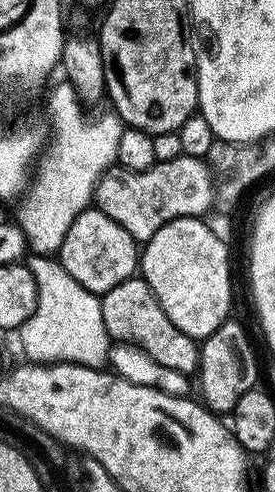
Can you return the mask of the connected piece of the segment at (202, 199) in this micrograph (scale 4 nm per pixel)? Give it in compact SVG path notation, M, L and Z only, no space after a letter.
M185 155L172 159L171 161L155 161L152 167L144 171L132 171L121 167L111 167L103 173L102 178L98 180L98 185L94 189L93 204L108 219L116 219L128 235L132 235L134 240L144 243L164 227L164 223L172 223L181 217L201 218L202 213L210 213L214 204L215 179L211 174L210 166L201 157L187 157Z

